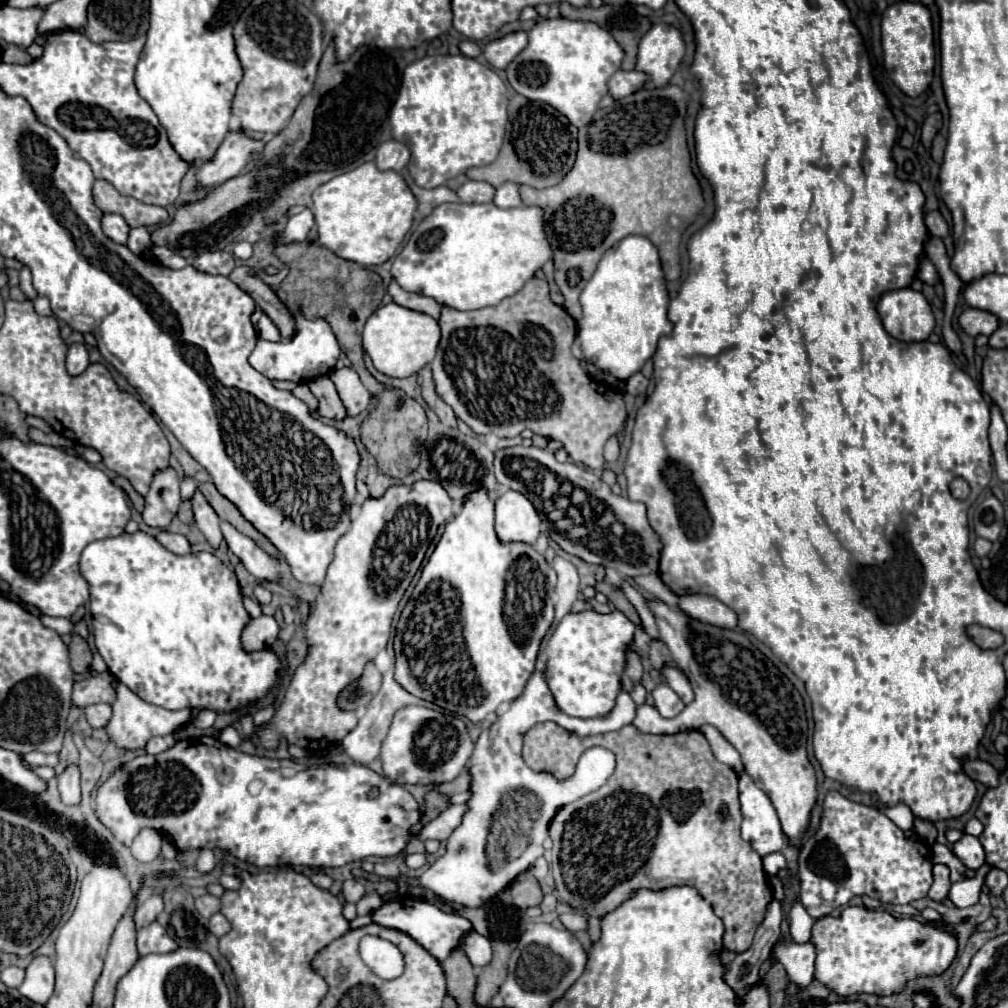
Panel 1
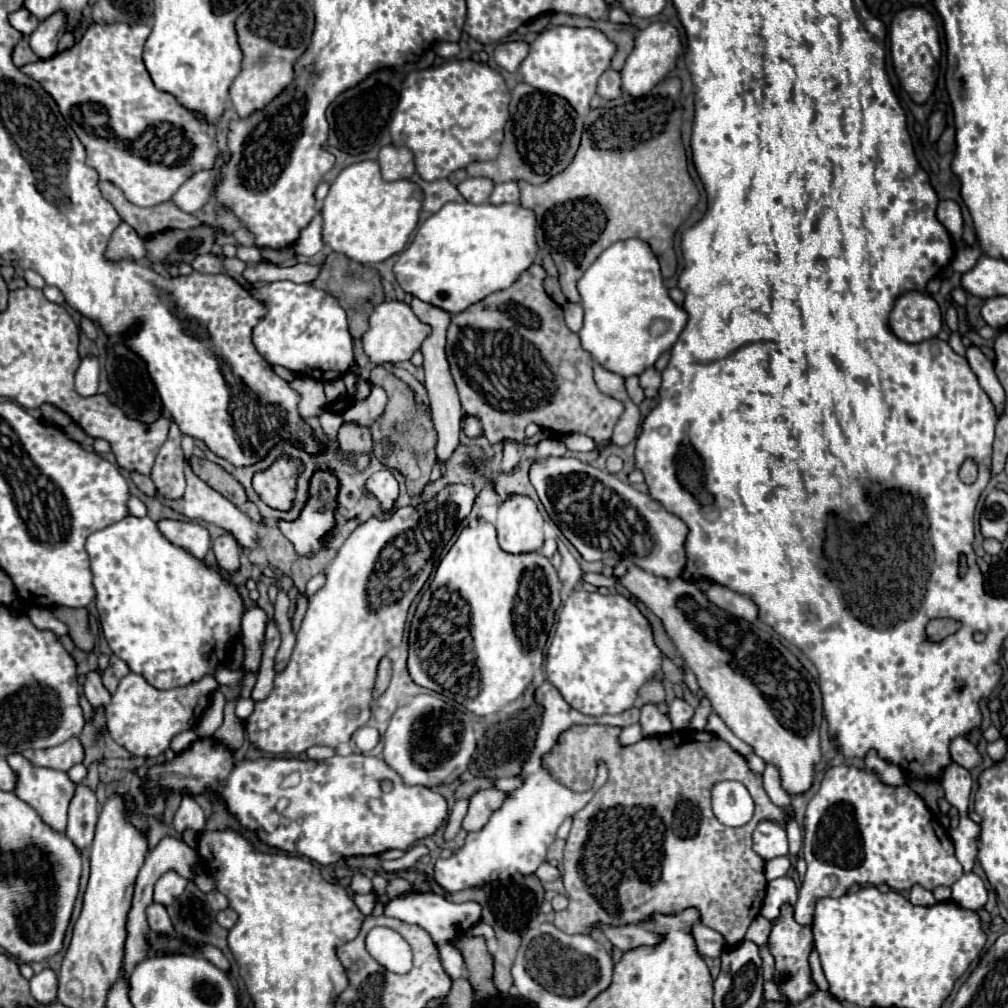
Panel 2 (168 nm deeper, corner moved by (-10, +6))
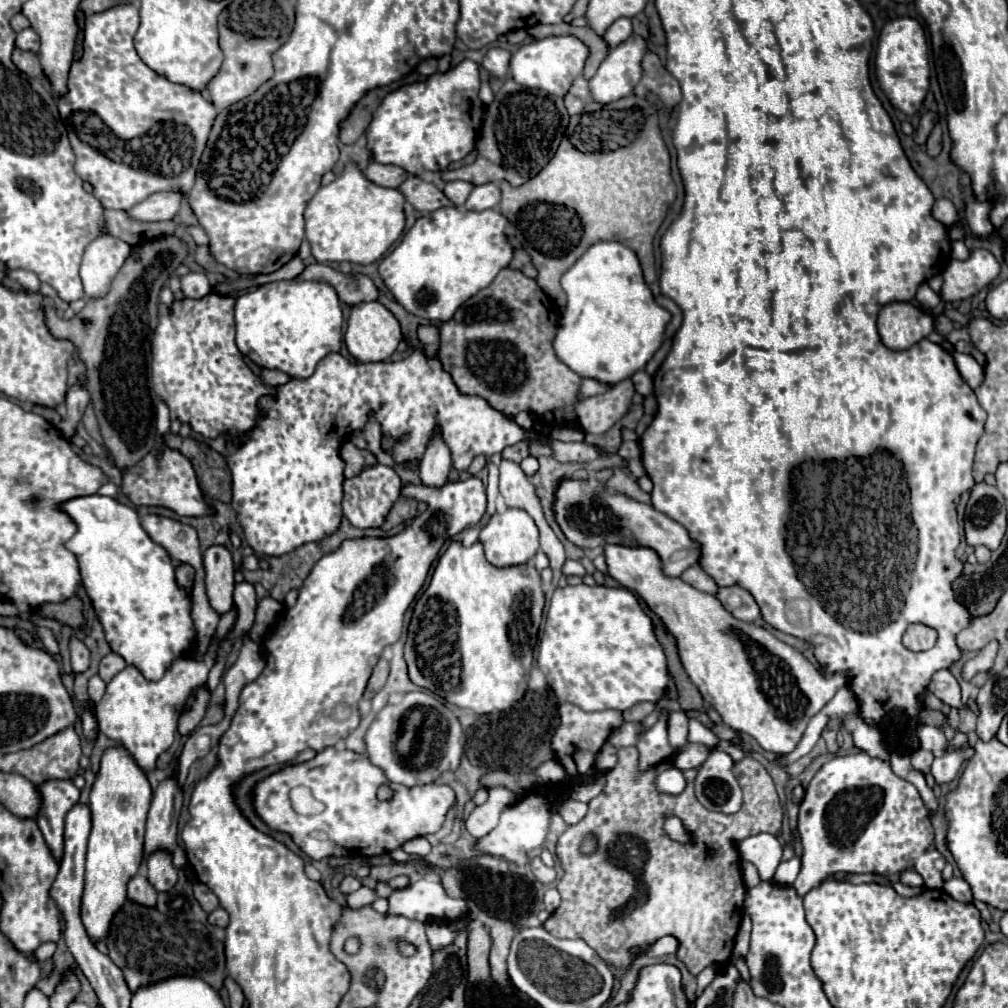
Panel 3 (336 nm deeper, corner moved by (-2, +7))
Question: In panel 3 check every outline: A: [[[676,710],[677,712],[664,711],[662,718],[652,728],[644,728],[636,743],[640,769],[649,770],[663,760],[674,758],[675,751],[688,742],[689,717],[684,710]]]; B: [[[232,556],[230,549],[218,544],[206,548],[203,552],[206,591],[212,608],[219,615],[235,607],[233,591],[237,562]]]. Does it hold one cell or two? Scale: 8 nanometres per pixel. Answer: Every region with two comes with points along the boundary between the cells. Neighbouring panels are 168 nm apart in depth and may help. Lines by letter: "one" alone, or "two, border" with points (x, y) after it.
A: two, border (667, 712), (667, 740), (676, 749)
B: one

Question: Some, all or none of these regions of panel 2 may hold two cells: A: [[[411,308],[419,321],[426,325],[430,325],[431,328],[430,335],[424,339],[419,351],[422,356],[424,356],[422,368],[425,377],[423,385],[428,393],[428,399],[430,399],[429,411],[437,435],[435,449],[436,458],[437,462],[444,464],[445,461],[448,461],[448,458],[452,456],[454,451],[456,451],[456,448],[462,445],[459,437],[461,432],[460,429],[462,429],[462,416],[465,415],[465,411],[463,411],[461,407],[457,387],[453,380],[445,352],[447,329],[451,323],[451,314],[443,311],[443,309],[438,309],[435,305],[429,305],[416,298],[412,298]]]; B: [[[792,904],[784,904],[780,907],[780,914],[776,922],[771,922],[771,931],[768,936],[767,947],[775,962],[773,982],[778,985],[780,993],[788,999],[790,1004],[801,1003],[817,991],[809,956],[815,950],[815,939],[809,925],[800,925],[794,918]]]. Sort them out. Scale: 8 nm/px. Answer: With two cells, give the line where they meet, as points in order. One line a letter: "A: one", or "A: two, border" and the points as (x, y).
A: one
B: one

